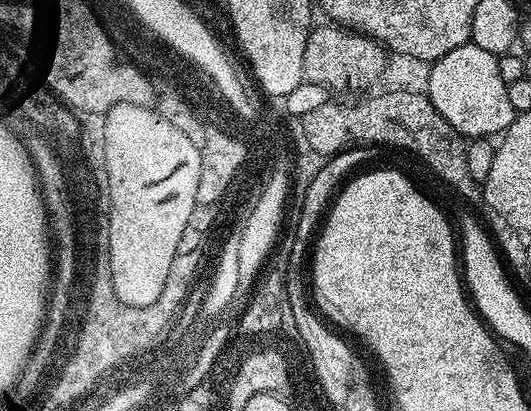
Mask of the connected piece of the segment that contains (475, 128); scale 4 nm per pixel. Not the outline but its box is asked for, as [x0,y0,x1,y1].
[427,42,515,138]

